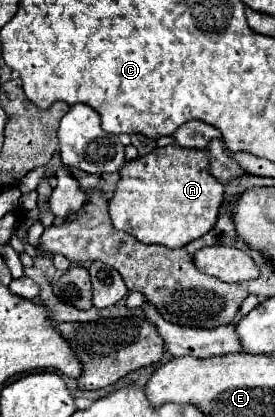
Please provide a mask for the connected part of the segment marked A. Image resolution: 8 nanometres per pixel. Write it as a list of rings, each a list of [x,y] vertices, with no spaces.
[[[181,146],[155,148],[151,154],[127,162],[109,204],[117,230],[123,230],[143,244],[179,248],[213,230],[223,204],[223,182],[211,176],[211,154]]]

